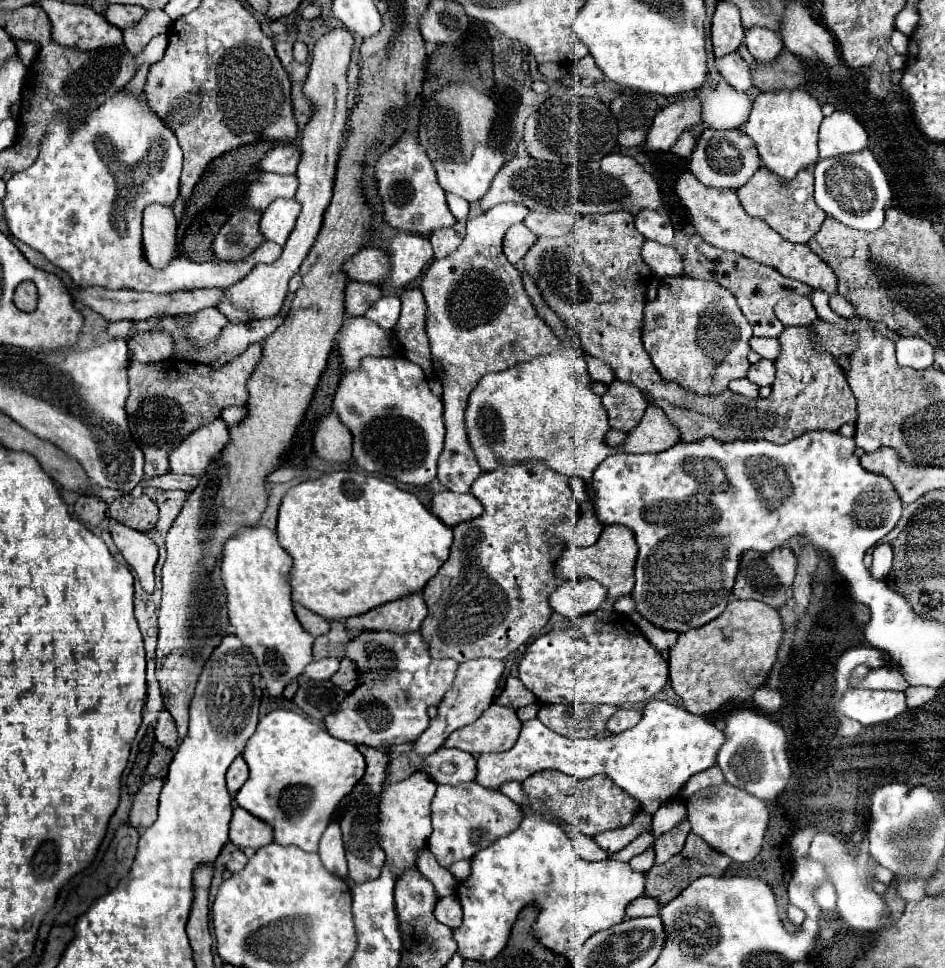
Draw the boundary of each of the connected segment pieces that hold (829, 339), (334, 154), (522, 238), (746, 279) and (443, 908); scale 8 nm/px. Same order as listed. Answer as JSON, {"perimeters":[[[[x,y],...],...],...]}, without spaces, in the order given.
{"perimeters":[[[[816,320],[810,328],[816,332],[816,346],[828,350],[834,358],[838,358],[840,354],[846,354],[846,356],[852,354],[854,342],[856,342],[856,338],[852,338],[852,334],[848,336],[838,326],[834,326],[830,322],[822,322],[822,320]]],[[[330,28],[322,40],[314,46],[314,56],[310,62],[310,74],[304,82],[304,94],[308,102],[312,104],[312,118],[308,120],[306,128],[302,130],[302,160],[298,166],[298,192],[296,200],[302,206],[302,212],[298,216],[296,228],[290,234],[288,242],[284,244],[282,256],[272,264],[256,264],[252,272],[242,278],[240,282],[232,284],[226,290],[224,302],[218,306],[218,310],[232,322],[244,322],[244,320],[262,320],[272,318],[280,314],[286,294],[288,294],[288,280],[298,272],[300,264],[308,256],[308,250],[312,248],[320,226],[326,206],[332,200],[332,186],[334,186],[334,172],[340,152],[340,140],[346,130],[348,120],[348,62],[350,62],[350,50],[352,50],[352,34],[346,28]]],[[[514,224],[504,236],[504,254],[508,262],[512,264],[520,262],[526,256],[526,252],[534,246],[536,240],[538,240],[536,234],[528,230],[524,224]]],[[[694,234],[686,244],[686,256],[684,256],[684,274],[690,278],[702,278],[702,280],[714,280],[720,286],[728,288],[742,308],[744,316],[754,328],[754,336],[766,336],[766,338],[778,338],[784,330],[782,322],[774,314],[776,302],[788,298],[788,296],[808,296],[812,294],[812,288],[808,284],[802,284],[798,280],[786,278],[778,274],[772,266],[764,266],[760,262],[752,262],[740,254],[734,254],[730,250],[720,250],[698,234]]],[[[448,896],[448,898],[442,898],[438,900],[436,908],[434,908],[434,916],[438,922],[446,924],[448,928],[458,928],[460,922],[462,922],[462,906],[458,902],[456,896]]]]}

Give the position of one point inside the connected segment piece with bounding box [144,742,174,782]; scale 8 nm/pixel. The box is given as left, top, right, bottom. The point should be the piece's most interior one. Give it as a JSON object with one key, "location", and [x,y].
{"location":[161,757]}

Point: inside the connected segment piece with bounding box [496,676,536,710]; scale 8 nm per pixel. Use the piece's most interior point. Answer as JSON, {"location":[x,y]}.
{"location":[515,694]}

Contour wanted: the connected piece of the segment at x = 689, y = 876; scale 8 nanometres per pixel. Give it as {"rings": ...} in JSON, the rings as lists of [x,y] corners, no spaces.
{"rings":[[[688,834],[686,846],[680,854],[676,854],[672,860],[668,860],[666,864],[654,864],[644,876],[646,876],[646,894],[658,898],[660,904],[668,904],[672,898],[676,898],[684,888],[688,888],[688,884],[692,884],[696,878],[700,876],[722,876],[724,870],[730,866],[732,858],[728,858],[726,854],[720,854],[716,850],[712,850],[712,846],[708,846],[700,836],[696,834]]]}

